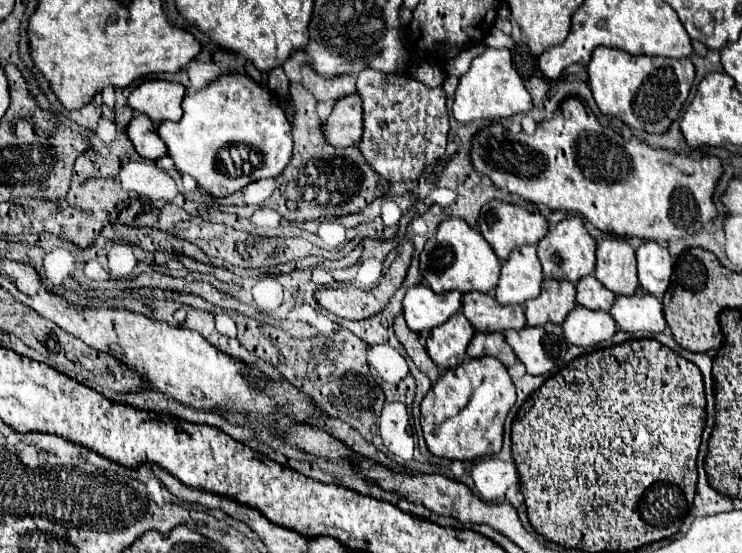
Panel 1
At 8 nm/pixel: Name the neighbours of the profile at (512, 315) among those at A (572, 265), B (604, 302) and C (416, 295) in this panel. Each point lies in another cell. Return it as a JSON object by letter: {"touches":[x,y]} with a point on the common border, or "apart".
{"A":"apart","B":"apart","C":{"touches":[461,302]}}

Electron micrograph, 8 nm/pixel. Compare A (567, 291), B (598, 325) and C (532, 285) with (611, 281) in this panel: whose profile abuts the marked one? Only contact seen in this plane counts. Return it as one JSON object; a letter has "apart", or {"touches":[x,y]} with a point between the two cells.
{"A":"apart","B":"apart","C":"apart"}

